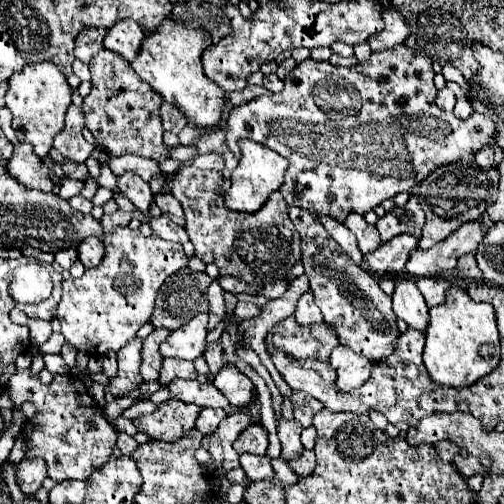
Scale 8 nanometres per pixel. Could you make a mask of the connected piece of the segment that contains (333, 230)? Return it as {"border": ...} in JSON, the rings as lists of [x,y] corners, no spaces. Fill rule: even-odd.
{"border":[[[318,215],[320,217],[320,221],[322,221],[322,225],[326,227],[326,231],[330,233],[330,237],[344,249],[344,253],[356,263],[356,265],[362,265],[362,253],[360,253],[360,249],[358,249],[358,245],[356,245],[356,237],[354,237],[354,233],[344,225],[344,223],[340,223],[340,221],[336,221],[332,215]]]}

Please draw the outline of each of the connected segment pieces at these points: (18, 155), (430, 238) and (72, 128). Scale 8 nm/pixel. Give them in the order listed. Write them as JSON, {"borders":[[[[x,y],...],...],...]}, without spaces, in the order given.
{"borders":[[[[20,143],[18,147],[14,147],[14,155],[8,161],[8,173],[30,189],[54,189],[52,171],[42,163],[42,159],[32,151],[32,145],[28,143]]],[[[460,159],[450,165],[442,165],[436,171],[432,171],[422,183],[420,183],[420,207],[426,213],[426,225],[418,243],[418,249],[430,249],[438,241],[446,239],[450,233],[454,233],[462,223],[476,221],[488,205],[494,203],[498,189],[498,173],[496,169],[478,169],[472,159]]],[[[70,105],[68,113],[66,113],[66,127],[62,133],[58,133],[54,137],[54,149],[60,151],[66,159],[70,161],[86,161],[94,149],[94,145],[86,143],[82,137],[82,129],[84,129],[84,111],[76,105]]]]}

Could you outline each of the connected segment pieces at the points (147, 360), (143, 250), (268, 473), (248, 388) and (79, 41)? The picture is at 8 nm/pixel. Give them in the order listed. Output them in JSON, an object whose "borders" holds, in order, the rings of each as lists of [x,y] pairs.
{"borders":[[[[154,329],[154,333],[150,333],[144,339],[144,347],[142,347],[142,367],[140,367],[140,375],[144,377],[144,381],[158,381],[160,375],[160,367],[162,367],[162,353],[160,353],[160,343],[168,339],[172,331],[170,329]]],[[[116,227],[112,235],[104,237],[104,245],[106,255],[100,265],[86,269],[80,279],[68,277],[62,281],[62,301],[58,305],[58,321],[62,323],[62,333],[66,341],[78,351],[92,351],[98,355],[104,355],[106,351],[118,351],[128,341],[132,341],[138,329],[152,317],[156,293],[166,277],[188,265],[188,257],[180,243],[164,241],[156,235],[144,237],[140,231],[132,231],[130,227]]],[[[244,453],[244,455],[240,455],[240,465],[252,481],[262,481],[262,479],[272,479],[274,477],[272,459],[268,455],[258,457],[258,455]]],[[[226,365],[220,369],[220,373],[214,375],[214,387],[228,399],[230,405],[246,405],[250,403],[250,397],[254,393],[252,381],[238,371],[234,365]]],[[[86,27],[82,29],[82,33],[76,37],[76,47],[74,47],[74,55],[82,61],[82,63],[90,63],[90,59],[104,47],[102,41],[106,37],[108,29],[106,27]]]]}

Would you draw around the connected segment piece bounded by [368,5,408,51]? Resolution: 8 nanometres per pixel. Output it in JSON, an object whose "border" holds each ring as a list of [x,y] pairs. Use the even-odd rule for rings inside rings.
{"border":[[[392,5],[384,9],[384,23],[386,23],[384,29],[368,39],[368,45],[372,47],[372,51],[392,49],[396,45],[402,45],[404,39],[408,37],[408,25]]]}

